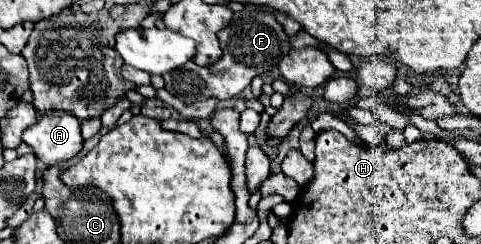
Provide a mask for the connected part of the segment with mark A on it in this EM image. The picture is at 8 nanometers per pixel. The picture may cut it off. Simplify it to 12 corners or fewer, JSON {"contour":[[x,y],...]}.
{"contour":[[68,113],[40,115],[22,141],[46,167],[74,157],[84,143]]}

